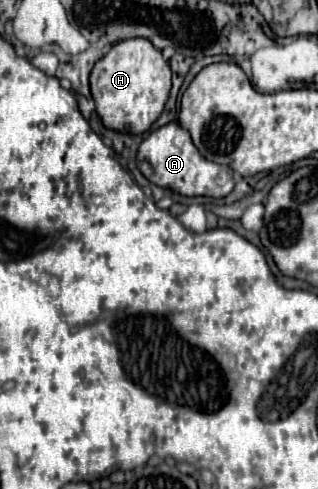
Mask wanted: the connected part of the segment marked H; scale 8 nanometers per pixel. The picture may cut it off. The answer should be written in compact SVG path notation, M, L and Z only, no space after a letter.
M126 39L112 45L90 73L92 99L104 127L132 135L146 133L164 111L172 87L170 79L168 61L148 39Z

